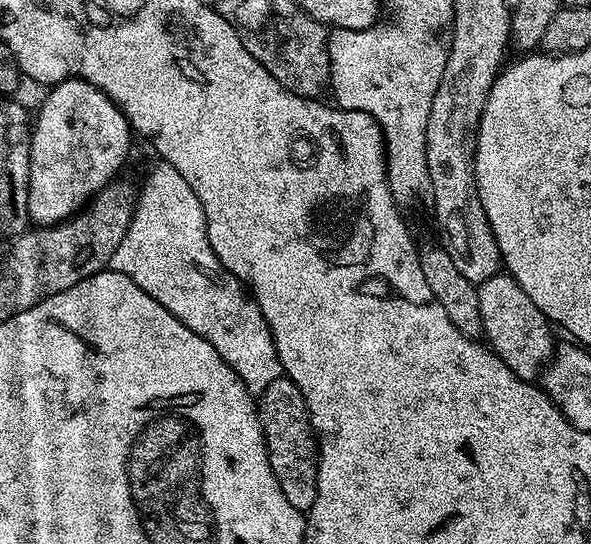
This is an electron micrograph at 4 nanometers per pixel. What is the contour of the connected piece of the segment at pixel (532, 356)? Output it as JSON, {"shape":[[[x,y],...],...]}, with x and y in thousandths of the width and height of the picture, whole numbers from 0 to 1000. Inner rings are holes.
{"shape":[[[856,500],[838,502],[807,529],[807,564],[814,564],[816,618],[822,632],[851,662],[854,675],[868,682],[868,689],[904,702],[924,678],[942,640],[942,625],[932,614],[934,592]]]}

